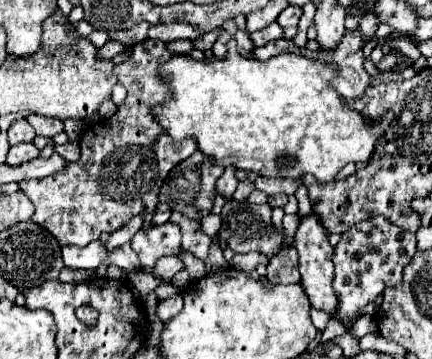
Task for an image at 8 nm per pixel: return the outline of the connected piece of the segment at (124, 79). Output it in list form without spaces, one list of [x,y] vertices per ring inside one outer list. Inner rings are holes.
[[[144,40],[144,42],[136,44],[132,48],[130,60],[114,66],[114,70],[112,70],[116,74],[118,82],[124,84],[128,96],[126,96],[124,104],[118,106],[118,112],[112,118],[100,120],[84,132],[82,140],[78,142],[80,158],[76,162],[66,162],[66,166],[64,166],[64,170],[60,170],[60,174],[42,179],[23,180],[19,183],[19,188],[30,198],[36,208],[32,222],[46,228],[58,240],[60,246],[72,246],[72,244],[86,246],[92,240],[98,240],[98,236],[102,232],[114,232],[114,230],[122,228],[132,216],[154,214],[156,206],[158,206],[158,192],[160,192],[162,182],[166,180],[166,176],[170,174],[170,170],[176,164],[180,164],[182,160],[186,160],[188,156],[194,154],[196,142],[172,140],[164,132],[164,128],[156,122],[156,118],[150,114],[150,110],[154,106],[162,104],[170,94],[168,84],[164,84],[156,76],[158,66],[162,62],[170,60],[170,56],[172,54],[168,54],[166,44],[160,40]]]

